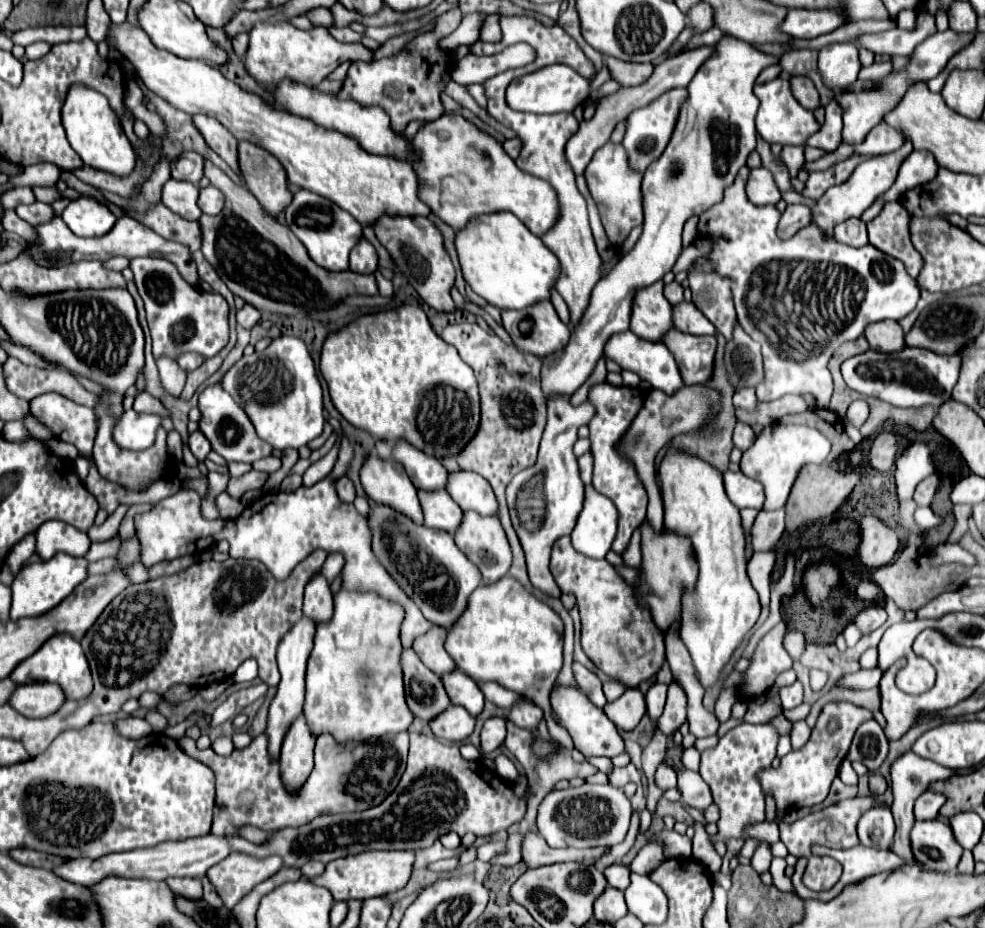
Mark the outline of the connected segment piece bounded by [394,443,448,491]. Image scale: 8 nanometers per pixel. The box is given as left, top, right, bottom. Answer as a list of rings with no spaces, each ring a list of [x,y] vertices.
[[[396,443],[394,457],[404,465],[408,471],[408,477],[418,489],[424,491],[440,491],[448,485],[448,471],[446,467],[422,451],[416,451],[414,447],[408,447],[406,443]]]

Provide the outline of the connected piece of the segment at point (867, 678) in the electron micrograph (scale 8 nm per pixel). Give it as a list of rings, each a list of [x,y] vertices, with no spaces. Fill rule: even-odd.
[[[874,667],[870,671],[860,669],[854,675],[840,677],[838,683],[836,683],[836,687],[842,687],[842,689],[874,689],[874,687],[878,687],[880,677],[882,677],[882,671],[878,667]]]

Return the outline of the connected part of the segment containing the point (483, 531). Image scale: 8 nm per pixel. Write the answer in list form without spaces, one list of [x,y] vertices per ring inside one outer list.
[[[466,511],[464,525],[460,525],[460,531],[456,531],[454,541],[462,549],[462,553],[480,569],[484,585],[492,585],[508,575],[510,565],[512,565],[512,549],[498,519],[480,517],[474,511]]]

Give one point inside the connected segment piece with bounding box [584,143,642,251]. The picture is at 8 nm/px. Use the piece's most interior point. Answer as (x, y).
(609, 178)

